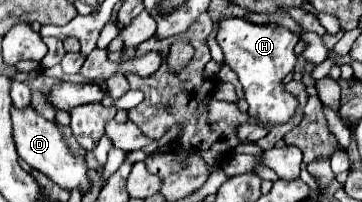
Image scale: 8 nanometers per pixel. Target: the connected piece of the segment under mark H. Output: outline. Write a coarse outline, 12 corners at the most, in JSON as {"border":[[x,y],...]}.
{"border":[[240,17],[216,41],[238,75],[248,115],[288,123],[298,99],[284,77],[300,35]]}

